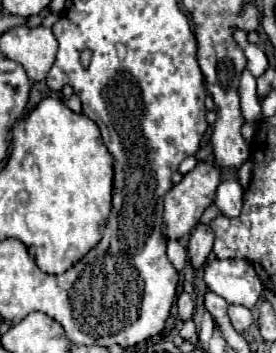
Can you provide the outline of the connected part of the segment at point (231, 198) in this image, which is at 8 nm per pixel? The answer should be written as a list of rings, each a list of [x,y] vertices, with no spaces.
[[[227,178],[219,184],[215,192],[215,206],[221,210],[223,216],[235,218],[241,214],[243,208],[243,188],[239,186],[237,178]]]

